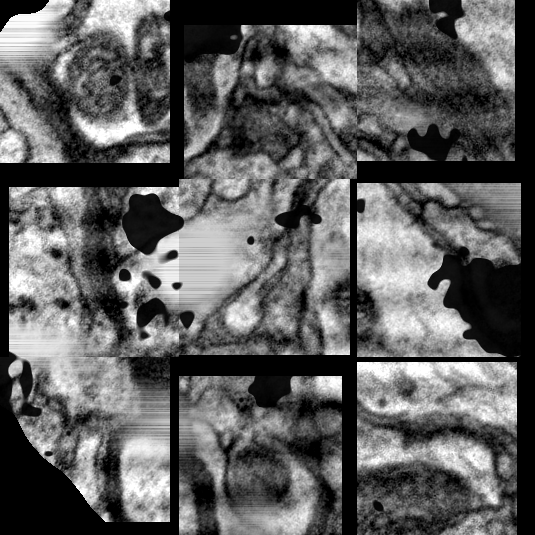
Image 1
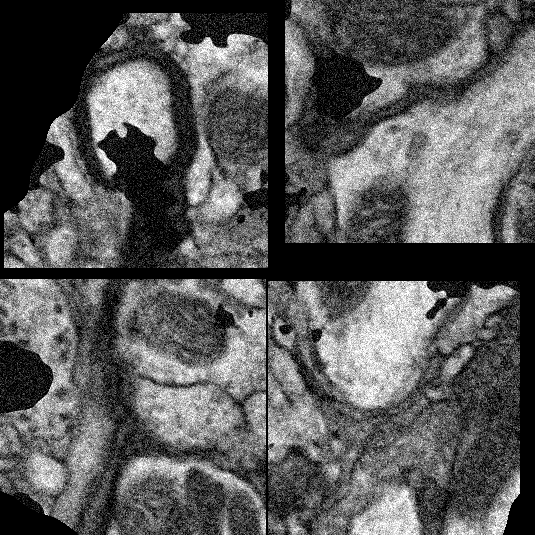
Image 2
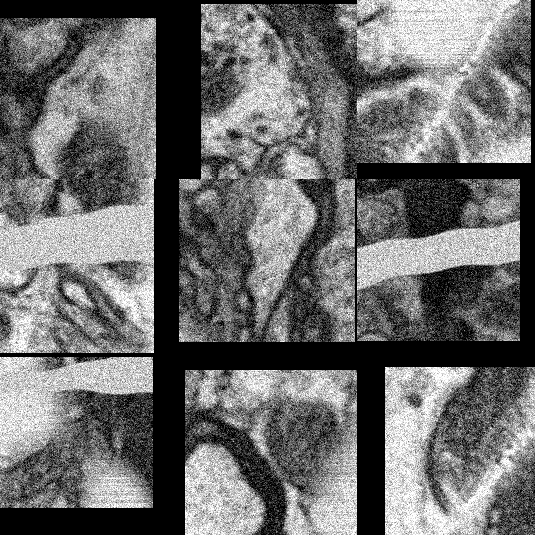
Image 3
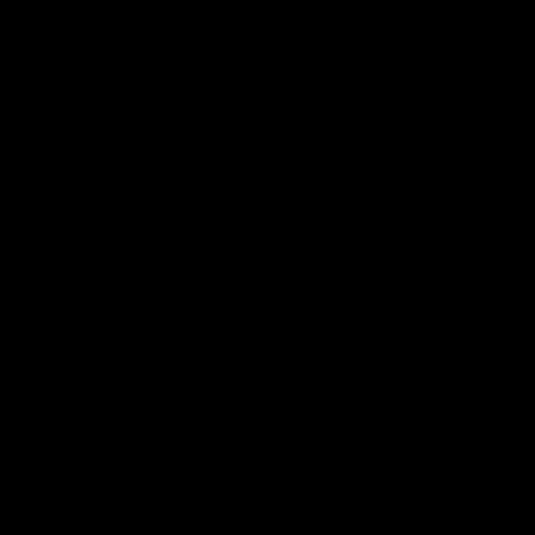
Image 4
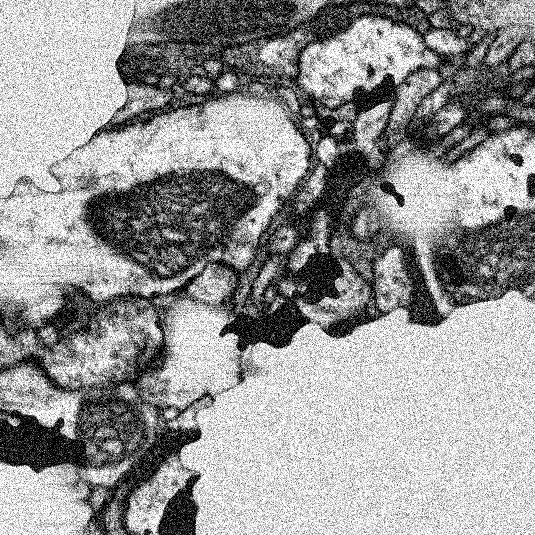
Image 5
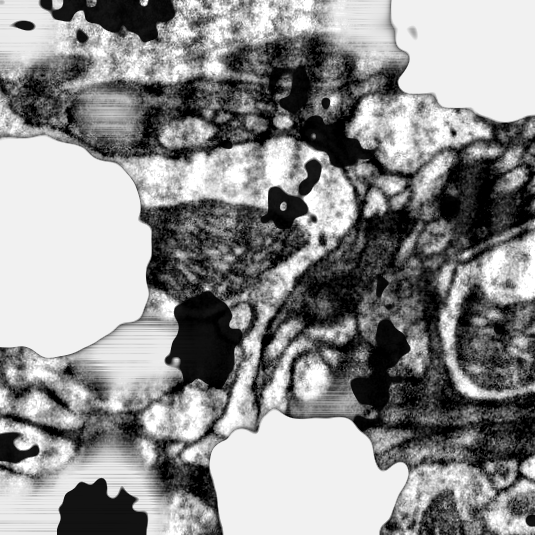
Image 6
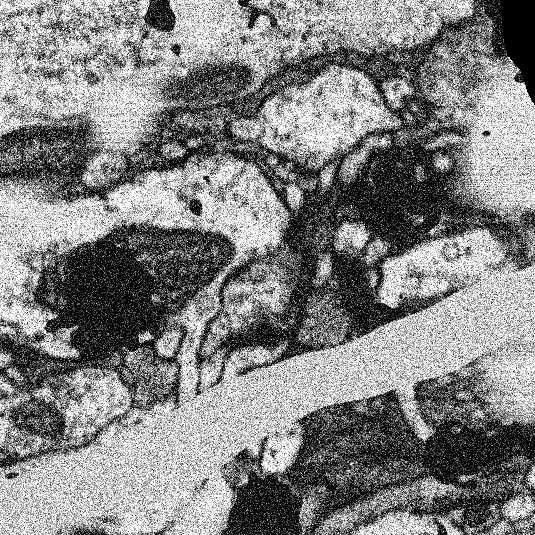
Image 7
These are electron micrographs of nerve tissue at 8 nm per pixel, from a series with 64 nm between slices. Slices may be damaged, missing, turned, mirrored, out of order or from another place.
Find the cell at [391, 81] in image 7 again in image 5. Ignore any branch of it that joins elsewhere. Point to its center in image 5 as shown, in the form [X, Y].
[444, 41]

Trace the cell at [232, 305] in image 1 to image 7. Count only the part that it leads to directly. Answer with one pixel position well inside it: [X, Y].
[286, 443]

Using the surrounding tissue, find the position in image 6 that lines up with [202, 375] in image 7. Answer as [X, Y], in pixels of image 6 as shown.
[263, 360]

